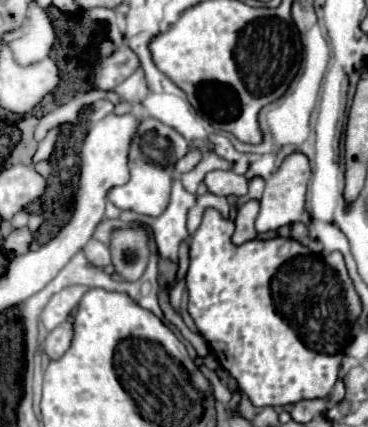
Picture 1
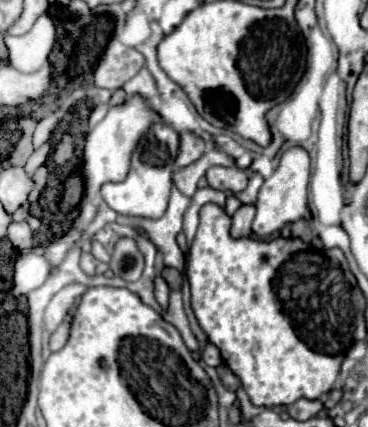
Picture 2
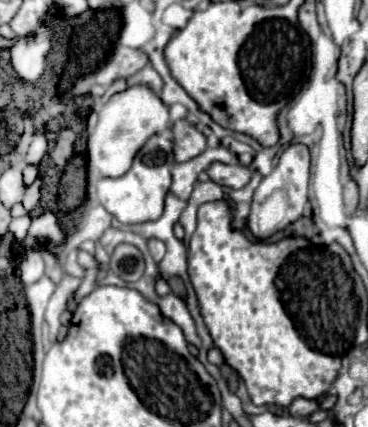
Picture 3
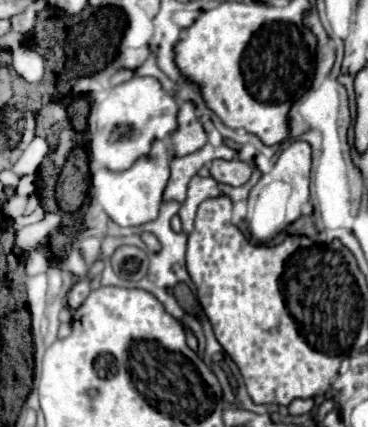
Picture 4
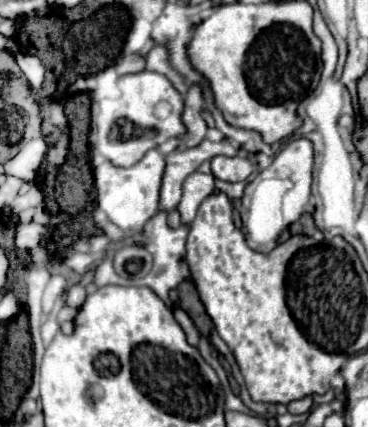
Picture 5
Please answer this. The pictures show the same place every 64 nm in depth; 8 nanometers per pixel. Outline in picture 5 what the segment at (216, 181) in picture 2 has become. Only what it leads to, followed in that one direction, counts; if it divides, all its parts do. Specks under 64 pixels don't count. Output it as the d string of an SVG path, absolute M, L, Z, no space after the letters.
M240 156L212 158L212 174L226 182L242 182L252 174L252 170L254 170L254 164L248 158L240 158Z

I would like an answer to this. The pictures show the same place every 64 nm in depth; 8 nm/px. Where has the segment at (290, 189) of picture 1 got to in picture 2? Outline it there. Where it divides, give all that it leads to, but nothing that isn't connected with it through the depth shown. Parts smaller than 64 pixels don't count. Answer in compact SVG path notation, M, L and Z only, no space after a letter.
M300 146L288 148L282 154L280 164L274 170L274 174L268 180L264 180L264 184L258 192L258 200L254 202L256 216L254 216L254 222L252 222L252 232L256 236L268 236L272 232L282 230L286 224L300 220L302 214L306 212L306 206L308 206L308 180L310 180L308 152Z

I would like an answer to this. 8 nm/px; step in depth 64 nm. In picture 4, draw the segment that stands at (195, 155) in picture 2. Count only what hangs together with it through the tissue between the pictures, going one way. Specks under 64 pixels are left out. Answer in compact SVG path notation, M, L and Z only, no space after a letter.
M184 100L180 104L180 112L178 112L178 124L180 128L172 134L172 142L174 142L174 156L186 156L192 154L196 150L200 150L208 136L200 124L200 120L196 118L196 106L190 100Z

